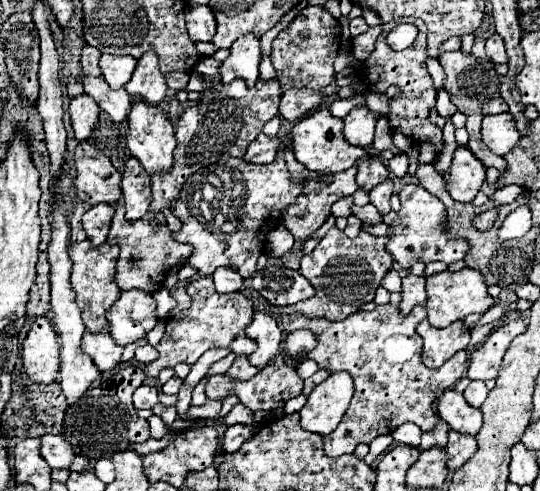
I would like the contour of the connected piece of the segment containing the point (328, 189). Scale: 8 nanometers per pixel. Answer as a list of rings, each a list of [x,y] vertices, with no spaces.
[[[350,168],[346,172],[338,172],[334,174],[334,180],[330,184],[324,184],[320,180],[312,180],[312,182],[306,182],[306,192],[302,192],[302,196],[298,196],[298,200],[294,204],[290,204],[290,208],[286,208],[286,212],[282,212],[282,224],[294,234],[296,238],[296,244],[292,248],[292,254],[284,254],[282,256],[282,262],[284,266],[288,268],[296,268],[298,262],[300,262],[300,240],[308,240],[312,236],[314,230],[318,230],[326,218],[330,216],[330,208],[332,204],[342,198],[342,196],[350,196],[358,190],[356,186],[356,168]]]

